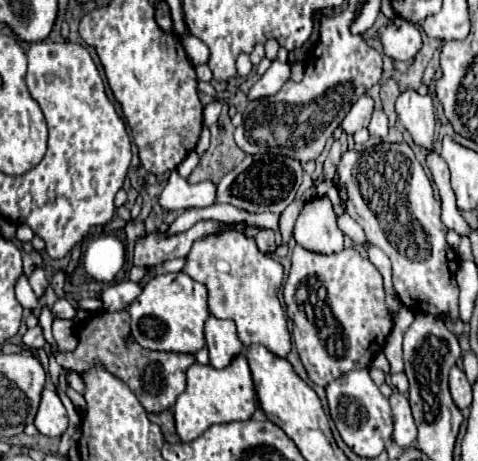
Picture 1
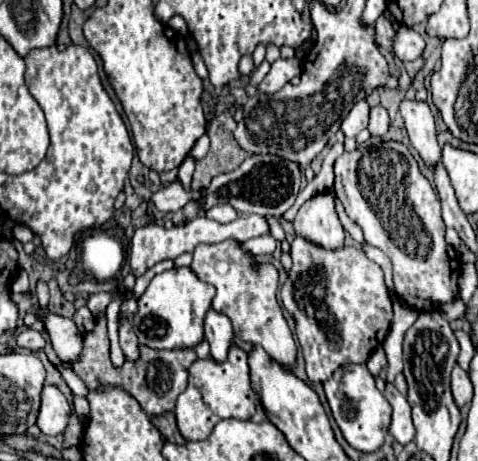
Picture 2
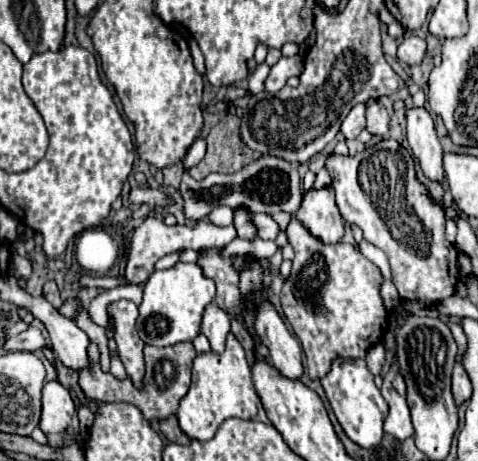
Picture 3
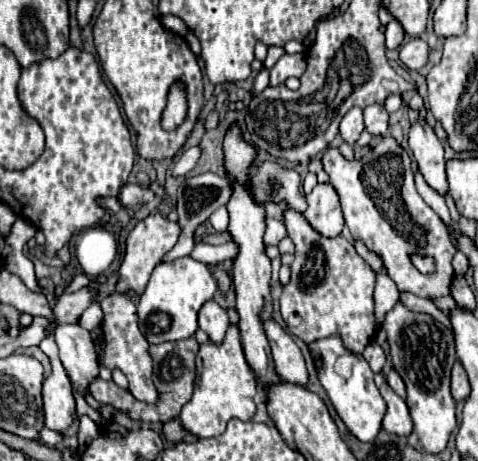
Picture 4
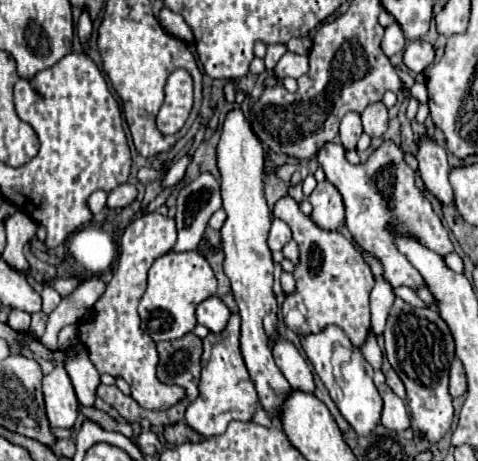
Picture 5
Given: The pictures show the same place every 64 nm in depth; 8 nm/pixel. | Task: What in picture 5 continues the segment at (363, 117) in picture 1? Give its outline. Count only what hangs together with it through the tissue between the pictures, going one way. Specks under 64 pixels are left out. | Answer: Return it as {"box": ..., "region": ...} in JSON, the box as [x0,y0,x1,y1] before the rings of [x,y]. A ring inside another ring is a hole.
{"box":[340,112,362,150],"region":[[[348,112],[344,118],[342,118],[342,124],[340,124],[340,140],[342,140],[342,146],[344,150],[356,150],[356,142],[362,134],[362,122],[360,122],[360,114],[356,112]]]}

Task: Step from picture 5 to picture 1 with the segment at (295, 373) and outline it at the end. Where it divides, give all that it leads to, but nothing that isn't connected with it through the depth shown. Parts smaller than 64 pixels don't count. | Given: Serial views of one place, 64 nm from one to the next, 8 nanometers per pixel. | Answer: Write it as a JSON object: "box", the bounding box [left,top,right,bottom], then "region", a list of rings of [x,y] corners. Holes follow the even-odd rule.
{"box":[182,226,292,358],"region":[[[242,226],[198,240],[186,258],[188,260],[182,272],[186,272],[196,282],[206,284],[210,314],[216,318],[234,320],[238,338],[244,346],[262,344],[278,358],[288,358],[292,350],[292,338],[286,326],[284,308],[278,300],[278,290],[284,278],[284,268],[280,262],[262,254],[256,248],[254,238],[246,238],[242,234]]]}

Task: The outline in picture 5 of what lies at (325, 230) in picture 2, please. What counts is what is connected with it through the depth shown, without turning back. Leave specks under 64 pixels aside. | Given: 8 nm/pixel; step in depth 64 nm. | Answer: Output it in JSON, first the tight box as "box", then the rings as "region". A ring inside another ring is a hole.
{"box":[310,180,344,230],"region":[[[328,180],[318,182],[316,190],[310,194],[312,214],[310,218],[324,230],[338,230],[344,222],[344,202],[340,200],[340,192],[336,192],[334,184]]]}

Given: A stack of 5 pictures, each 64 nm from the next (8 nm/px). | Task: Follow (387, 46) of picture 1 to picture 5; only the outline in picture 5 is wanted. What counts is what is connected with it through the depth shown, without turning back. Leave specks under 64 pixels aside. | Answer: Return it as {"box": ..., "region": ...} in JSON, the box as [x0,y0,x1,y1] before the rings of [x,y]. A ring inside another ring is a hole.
{"box":[404,40,434,72],"region":[[[414,40],[404,50],[404,64],[412,72],[424,72],[434,60],[434,46],[426,40]]]}

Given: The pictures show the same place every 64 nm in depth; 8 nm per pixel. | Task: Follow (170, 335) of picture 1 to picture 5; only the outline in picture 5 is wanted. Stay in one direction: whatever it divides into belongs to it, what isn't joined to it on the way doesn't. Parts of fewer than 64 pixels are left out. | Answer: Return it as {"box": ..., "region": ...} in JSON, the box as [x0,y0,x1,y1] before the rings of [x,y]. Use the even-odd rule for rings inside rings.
{"box":[138,250,216,342],"region":[[[170,250],[162,254],[148,270],[148,288],[138,306],[142,328],[156,342],[182,338],[196,326],[196,316],[194,316],[196,306],[214,294],[216,294],[216,276],[206,256],[198,250],[188,250],[188,252]]]}

